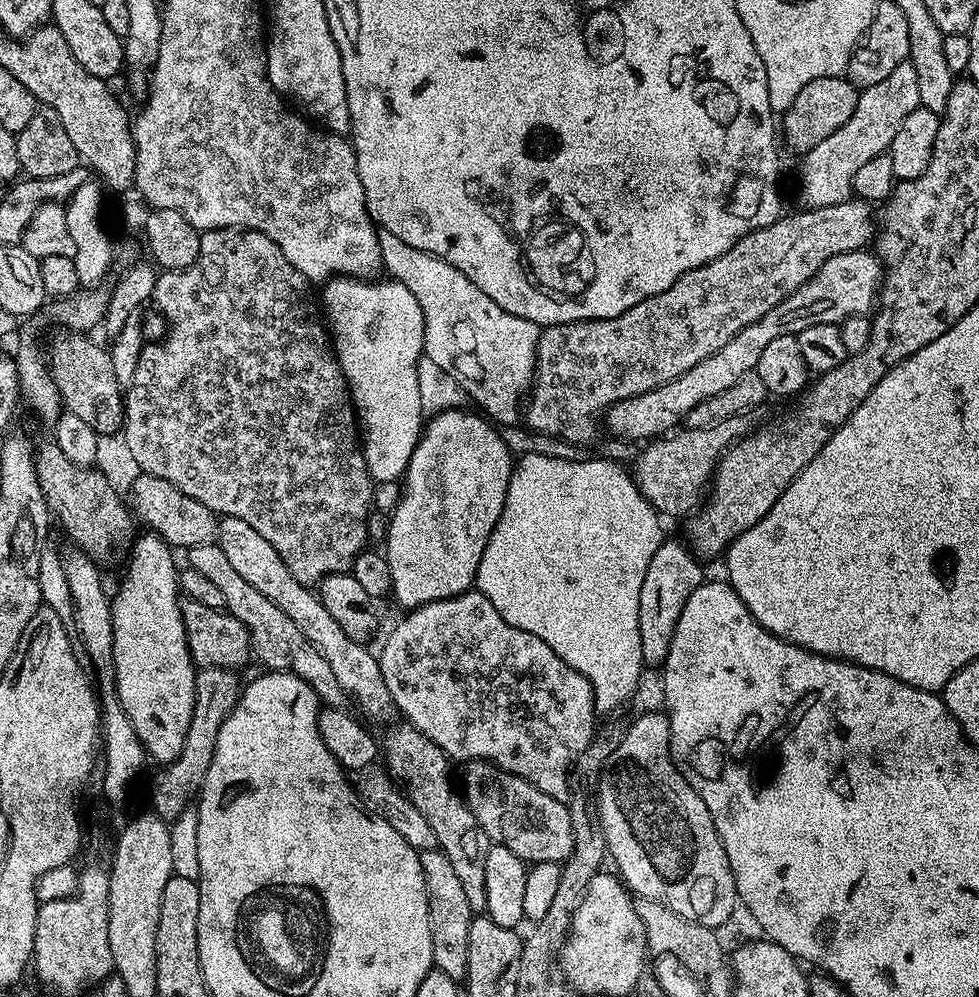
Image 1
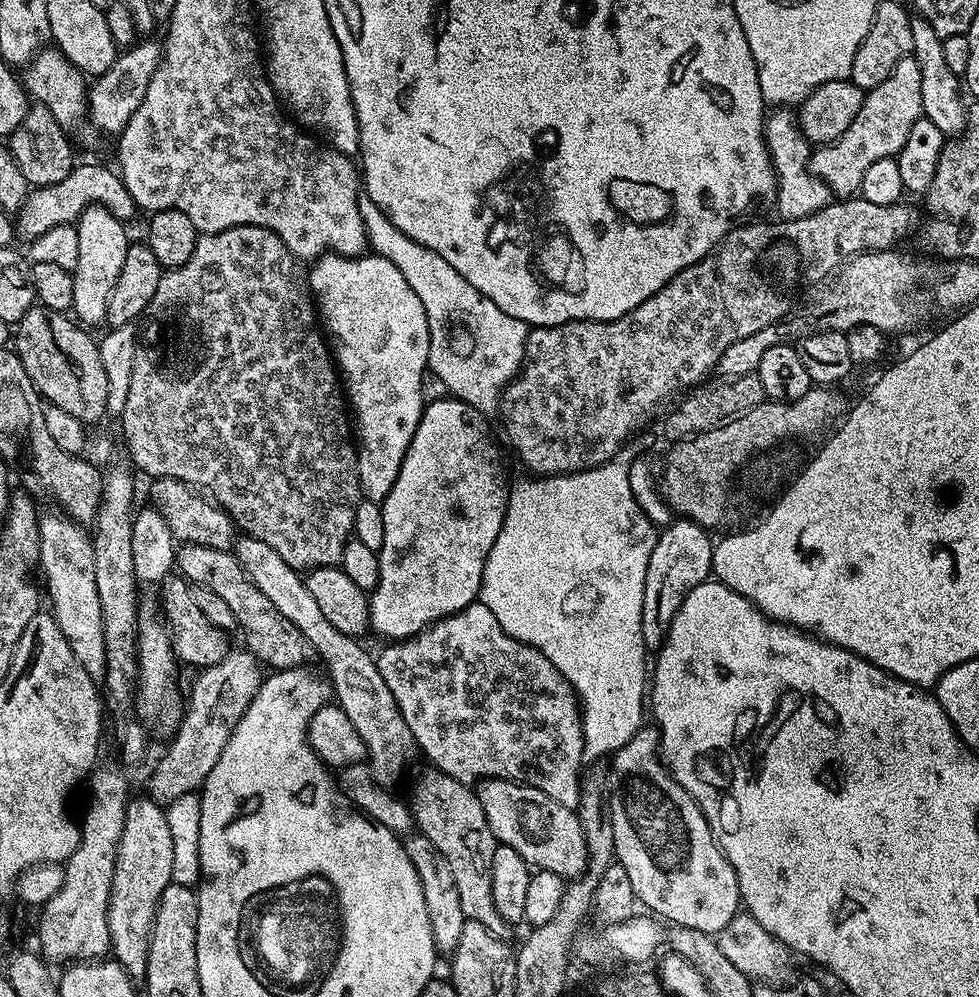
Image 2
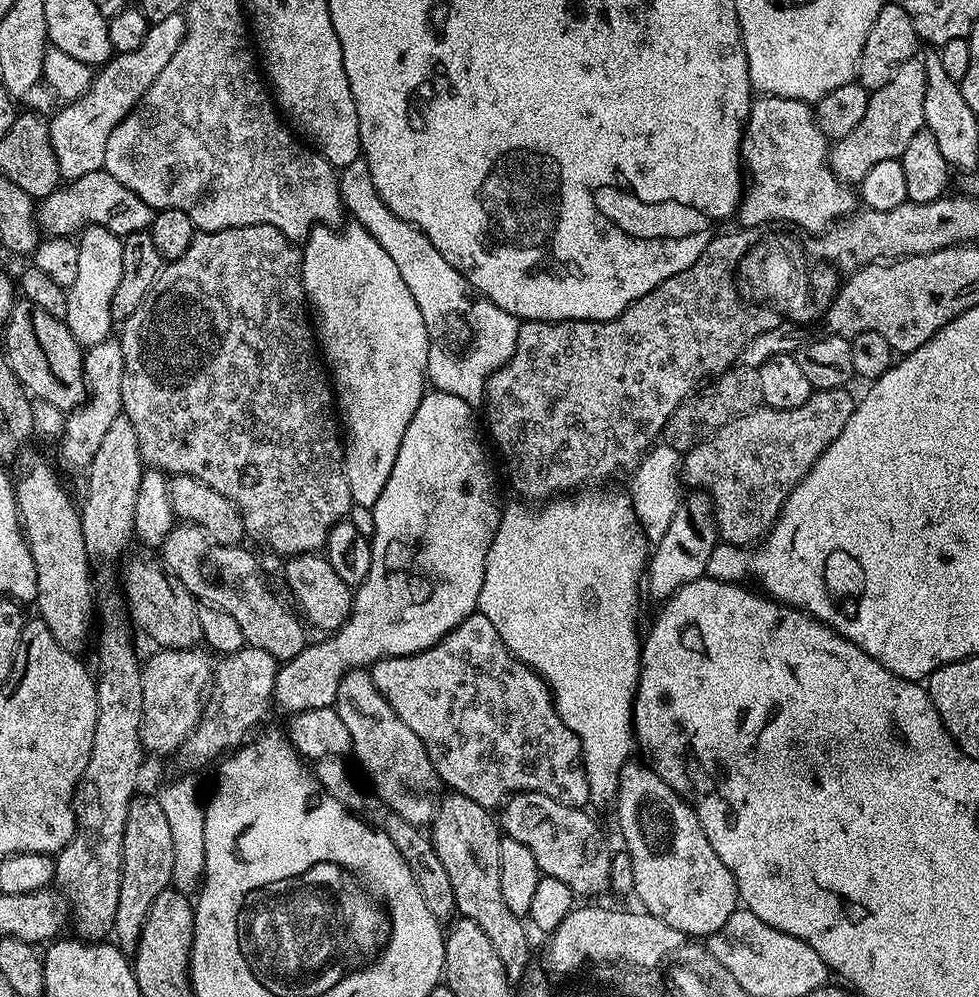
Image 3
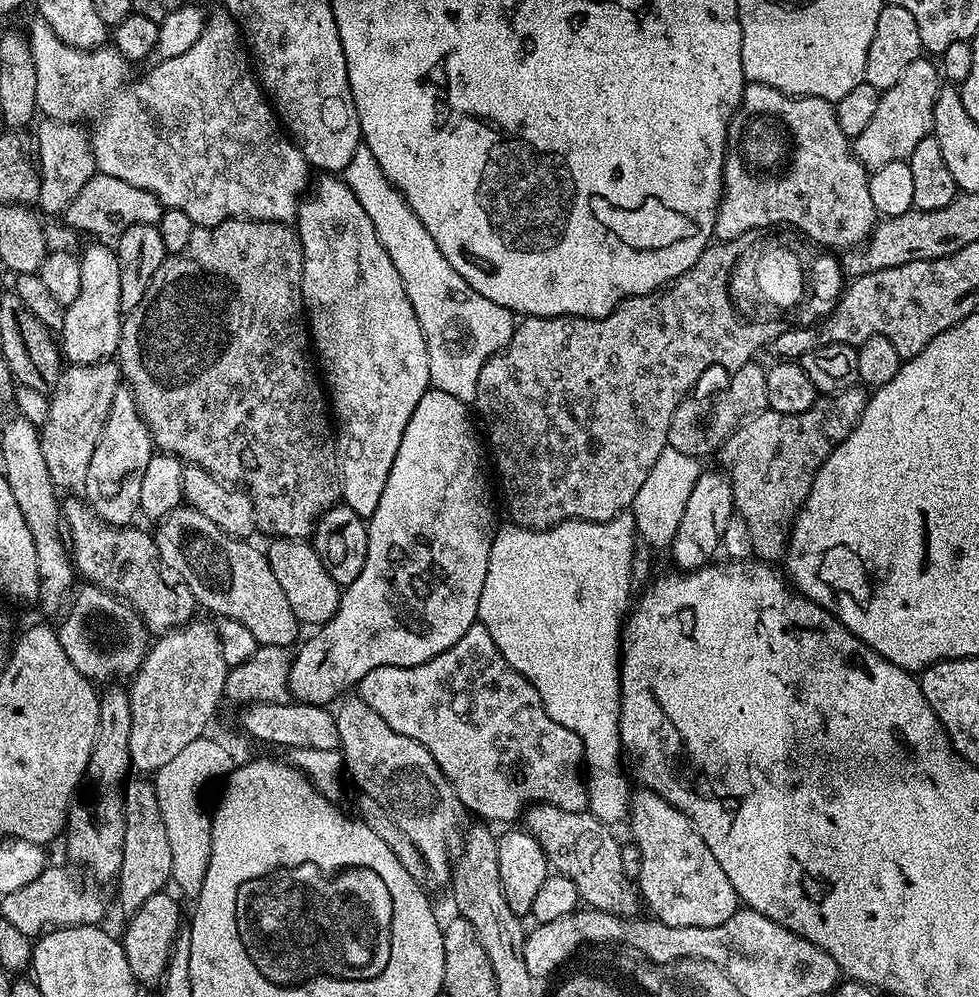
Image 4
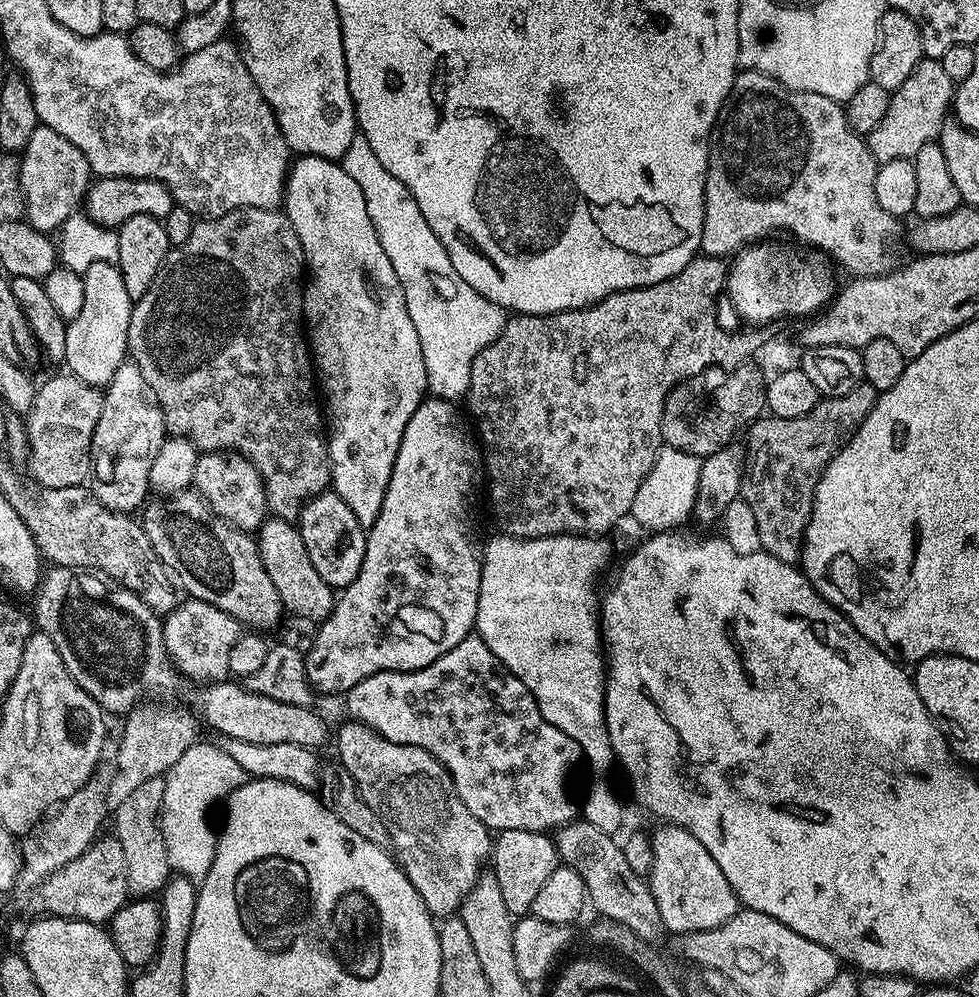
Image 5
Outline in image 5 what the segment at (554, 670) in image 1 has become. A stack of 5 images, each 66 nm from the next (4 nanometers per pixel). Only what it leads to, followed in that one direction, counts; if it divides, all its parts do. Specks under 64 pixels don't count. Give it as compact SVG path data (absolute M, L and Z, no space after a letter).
M469 634L466 638L462 638L462 642L458 642L458 646L454 646L449 652L442 653L437 660L430 662L430 666L425 668L419 668L413 672L375 672L373 676L358 682L358 686L350 689L346 693L346 700L348 700L348 712L352 715L349 717L353 721L375 728L390 742L418 746L429 752L448 771L448 777L454 782L454 790L458 794L458 798L462 798L462 802L466 802L466 810L470 810L470 814L474 814L474 818L478 818L478 822L485 824L493 833L499 834L506 830L530 830L545 833L547 830L562 828L565 824L570 824L577 819L578 800L577 797L576 800L572 797L572 788L568 783L572 780L572 771L575 770L576 763L581 763L582 760L578 742L574 742L574 738L570 738L570 734L558 730L558 726L550 726L550 722L546 722L546 718L542 718L530 690L526 690L522 681L501 664L499 658L490 650L490 646L486 646L486 642L482 642L480 636Z

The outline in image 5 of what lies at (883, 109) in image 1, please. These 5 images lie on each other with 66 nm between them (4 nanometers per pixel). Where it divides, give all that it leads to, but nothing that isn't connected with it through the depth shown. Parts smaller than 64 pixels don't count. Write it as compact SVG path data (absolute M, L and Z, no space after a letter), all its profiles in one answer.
M922 59L918 62L918 66L914 70L914 74L910 74L910 78L906 78L906 82L895 92L890 95L890 106L886 106L886 115L882 118L882 122L878 125L877 128L872 131L869 136L867 136L868 148L872 152L872 157L876 159L877 165L885 164L886 162L890 162L891 160L911 160L913 156L918 154L918 150L922 150L922 146L926 146L927 144L931 144L933 142L939 141L940 131L944 129L944 125L950 116L950 109L954 104L954 86L950 82L950 77L947 76L944 71L942 71L942 66L940 65L940 61L938 60L930 60L930 59Z

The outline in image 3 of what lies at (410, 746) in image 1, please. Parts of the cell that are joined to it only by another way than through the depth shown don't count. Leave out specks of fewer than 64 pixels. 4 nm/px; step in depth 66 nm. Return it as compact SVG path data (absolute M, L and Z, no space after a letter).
M449 791L439 797L436 816L430 825L430 839L438 858L442 858L442 866L446 866L450 886L454 886L456 912L465 920L478 922L482 934L490 938L490 946L494 946L498 958L502 958L502 966L509 980L523 980L530 967L529 929L521 917L510 914L502 899L502 886L498 882L498 846L502 829L497 817L489 809L478 806L478 802Z

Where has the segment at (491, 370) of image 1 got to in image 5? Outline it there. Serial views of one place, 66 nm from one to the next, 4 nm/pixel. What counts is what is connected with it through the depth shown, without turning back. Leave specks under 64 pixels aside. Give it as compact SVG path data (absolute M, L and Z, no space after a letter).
M357 134L354 142L350 142L350 150L346 150L342 163L346 174L350 174L362 189L378 242L382 242L382 250L386 250L394 274L398 274L410 322L414 322L418 342L422 344L428 392L441 400L463 401L468 394L474 358L502 334L505 309L462 282L458 270L454 270L450 262L450 254L446 254L442 242L438 242L434 230L430 230L426 218L422 218L422 210L418 210L418 202L414 202L410 190L378 162L364 136Z

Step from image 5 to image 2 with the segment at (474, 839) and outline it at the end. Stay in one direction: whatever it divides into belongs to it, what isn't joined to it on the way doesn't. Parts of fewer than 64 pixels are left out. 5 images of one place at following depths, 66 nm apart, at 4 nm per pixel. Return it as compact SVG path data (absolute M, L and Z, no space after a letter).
M240 534L236 537L234 555L250 582L254 582L254 586L258 586L258 590L262 590L270 602L274 602L274 610L278 610L280 618L290 618L290 622L302 630L309 649L324 659L335 703L346 710L346 718L354 722L354 730L358 730L362 742L366 742L372 779L391 789L392 784L403 778L412 755L417 755L418 749L410 726L406 726L406 718L402 718L398 710L398 702L394 702L394 694L390 694L390 686L386 686L386 678L382 678L378 670L376 656L368 653L357 637L342 634L342 630L330 626L322 610L318 610L318 602L311 597L305 577L282 562L282 554L278 554L274 546L266 546L266 542L258 538Z

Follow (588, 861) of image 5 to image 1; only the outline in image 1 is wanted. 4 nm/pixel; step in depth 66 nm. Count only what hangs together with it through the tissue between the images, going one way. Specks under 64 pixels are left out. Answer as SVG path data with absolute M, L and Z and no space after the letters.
M474 760L465 768L468 769L464 772L464 788L462 784L464 801L492 844L506 846L506 850L514 850L518 858L532 864L560 864L568 859L574 846L574 834L565 801L542 794L542 790L535 788L529 780L507 772L489 760Z

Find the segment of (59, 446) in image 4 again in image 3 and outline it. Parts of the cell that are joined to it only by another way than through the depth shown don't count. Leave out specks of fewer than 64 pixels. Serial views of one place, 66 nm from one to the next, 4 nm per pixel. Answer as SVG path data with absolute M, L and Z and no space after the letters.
M109 338L91 345L84 354L84 378L88 386L88 395L79 408L67 413L64 430L59 437L60 456L72 468L87 469L98 446L102 446L102 437L110 430L110 422L122 415L122 370L124 355L119 339Z

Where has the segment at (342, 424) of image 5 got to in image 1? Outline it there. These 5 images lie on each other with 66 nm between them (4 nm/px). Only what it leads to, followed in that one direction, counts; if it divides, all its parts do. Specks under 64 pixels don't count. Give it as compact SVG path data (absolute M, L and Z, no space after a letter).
M350 276L327 281L323 285L322 312L352 394L368 475L379 485L403 477L426 423L418 390L418 364L424 355L424 315L418 298L402 282L384 278L381 284L372 283L376 282Z

